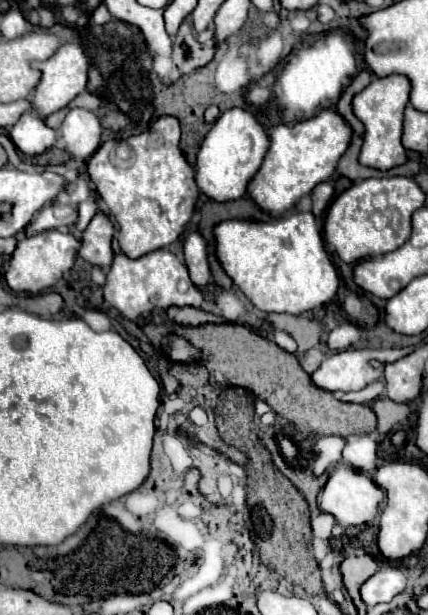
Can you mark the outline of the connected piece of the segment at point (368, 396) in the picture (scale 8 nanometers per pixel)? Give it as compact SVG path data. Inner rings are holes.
M375 381L371 385L367 385L365 389L361 391L353 391L353 393L341 393L341 401L347 401L347 403L373 403L375 399L379 399L385 391L385 385L381 381Z

